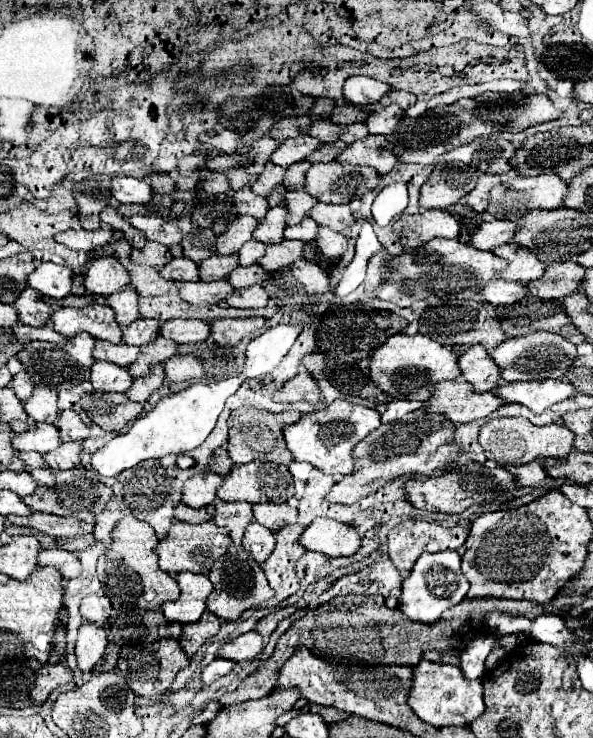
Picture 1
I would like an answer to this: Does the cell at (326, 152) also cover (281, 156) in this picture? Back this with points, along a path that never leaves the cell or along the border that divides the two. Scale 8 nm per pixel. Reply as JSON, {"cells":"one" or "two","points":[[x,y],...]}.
{"cells":"two","points":[[306,159],[311,153],[314,153],[314,150],[316,150],[316,148],[320,147],[321,143]]}

